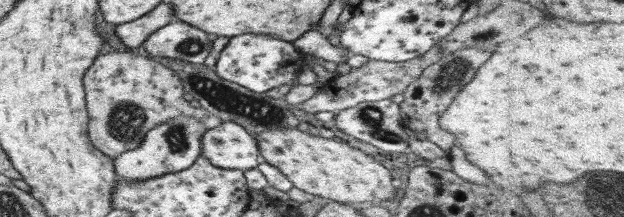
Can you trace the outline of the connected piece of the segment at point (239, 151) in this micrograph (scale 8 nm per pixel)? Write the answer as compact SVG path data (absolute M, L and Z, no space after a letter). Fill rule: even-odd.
M233 121L209 129L202 137L201 155L213 166L245 172L261 162L255 136Z

